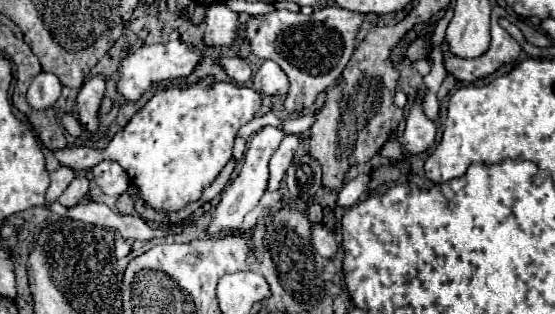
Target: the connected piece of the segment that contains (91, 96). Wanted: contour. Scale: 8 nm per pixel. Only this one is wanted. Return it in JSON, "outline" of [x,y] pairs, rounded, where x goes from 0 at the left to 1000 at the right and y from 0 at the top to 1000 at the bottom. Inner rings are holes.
{"outline":[[[177,239],[177,245],[159,252],[144,277],[144,296],[137,309],[141,379],[159,417],[177,411],[177,347],[180,347],[180,322],[187,309],[187,283],[191,283],[191,258],[184,239]]]}

